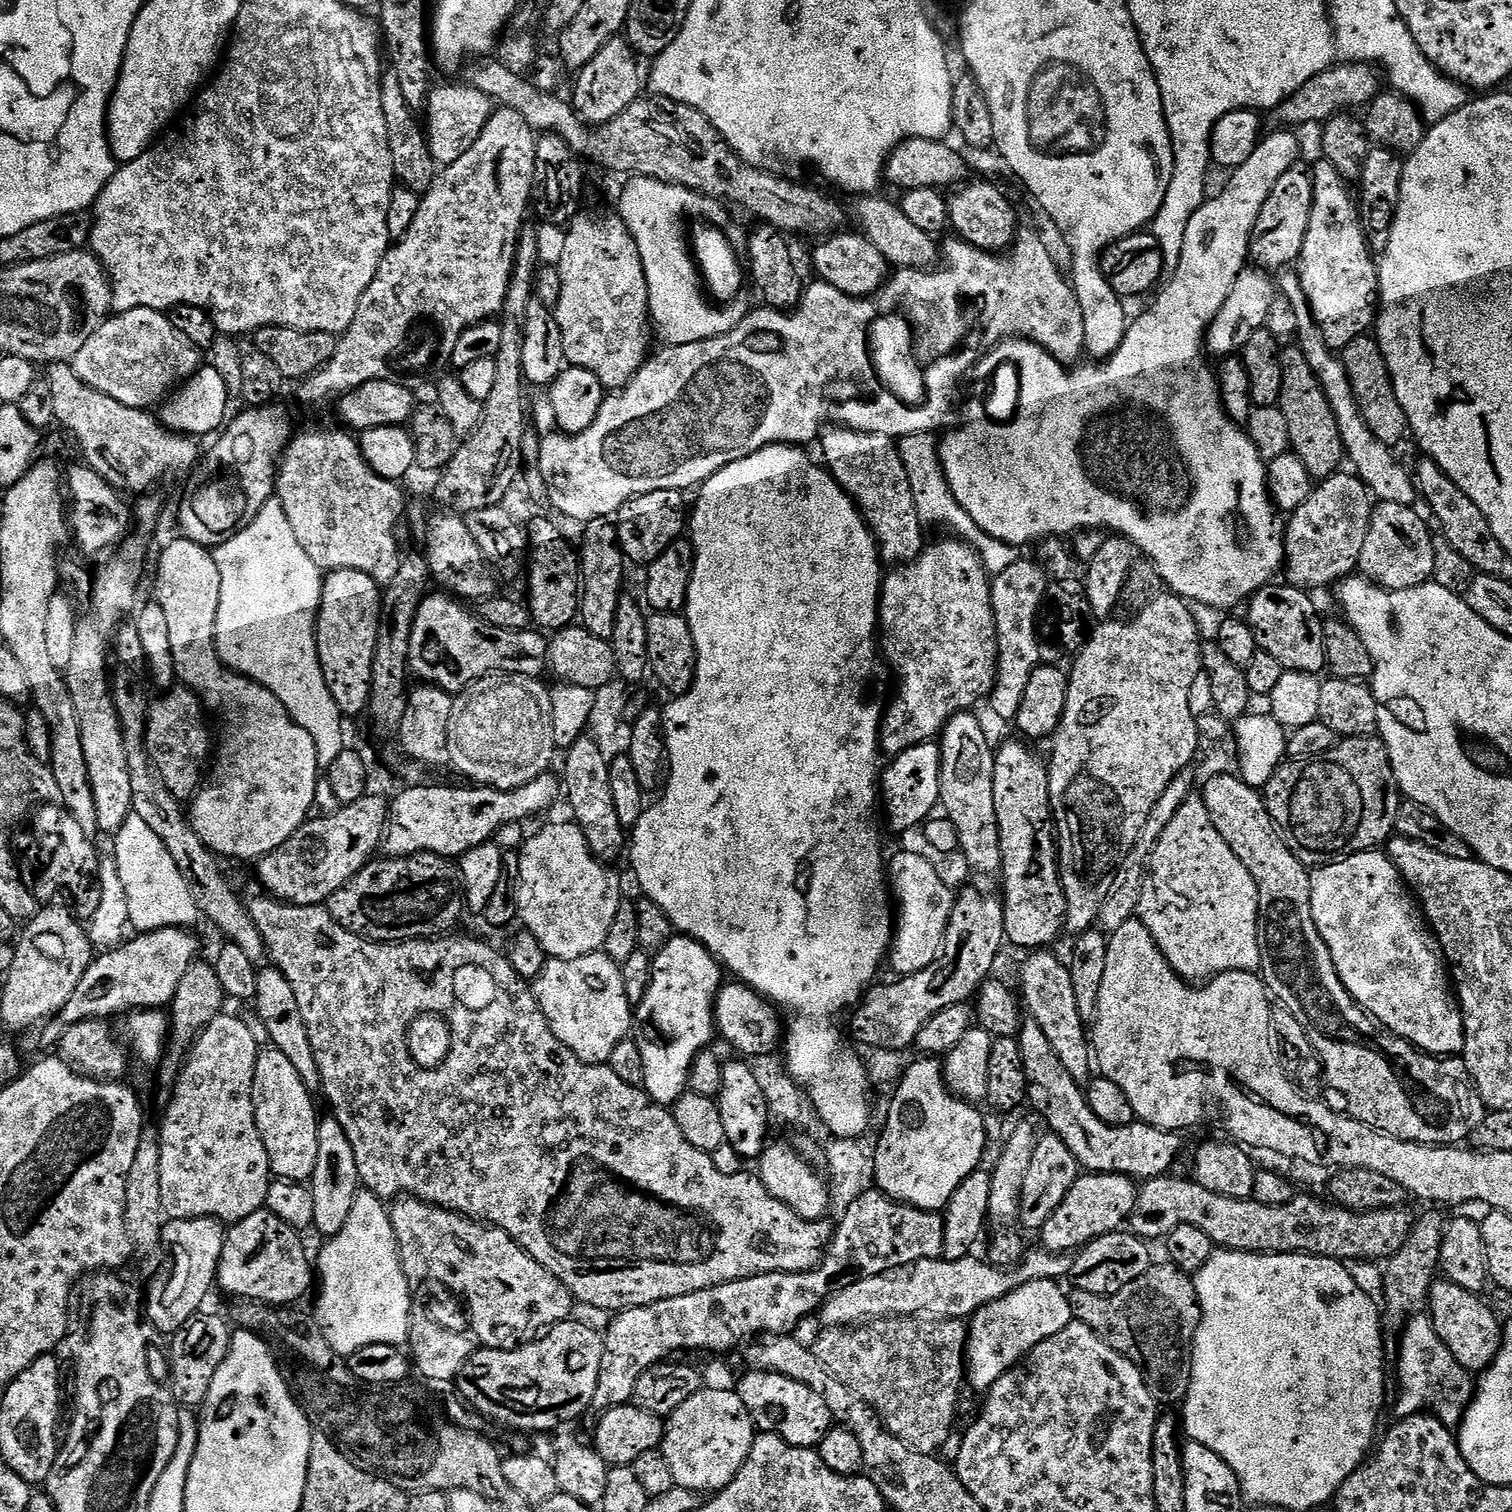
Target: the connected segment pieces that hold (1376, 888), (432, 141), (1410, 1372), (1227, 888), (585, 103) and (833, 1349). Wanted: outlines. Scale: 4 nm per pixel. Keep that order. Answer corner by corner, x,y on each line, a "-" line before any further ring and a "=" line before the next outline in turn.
1369,850
1367,852
1354,852
1343,858
1336,858
1333,864
1320,868
1311,873
1312,877
1312,913
1316,919
1316,925
1320,931
1321,938
1332,952
1332,960
1336,964
1336,973
1340,981
1346,986
1346,990
1363,1008
1369,1016
1375,1018
1387,1031
1408,1041
1419,1051
1429,1053
1437,1058
1452,1058
1464,1050
1464,1014
1460,1010
1457,997
1454,995
1453,985
1450,983
1450,965
1445,957
1444,948
1440,939
1432,931
1419,903
1407,884
1404,883
1399,869
1396,868
1392,857
1380,850
=
439,84
431,89
426,101
426,135
430,148
438,154
439,163
447,166
462,158
462,154
478,142
486,122
492,117
494,101
476,84
=
1429,1315
1413,1316
1401,1333
1398,1343
1400,1343
1398,1370
1401,1374
1402,1396
1396,1406
1397,1415
1417,1415
1425,1409
1424,1406
1450,1394
1454,1398
1465,1400
1471,1397
1472,1385
1470,1386
1470,1380
1463,1369
1465,1367
1444,1344
=
1193,794
1188,796
1186,802
1182,802
1178,814
1174,814
1170,826
1166,826
1166,830
1162,830
1162,838
1154,850
1150,871
1144,881
1138,916
1147,925
1153,939
1160,947
1160,952
1163,953
1164,959
1171,965
1173,971
1190,982
1207,982
1213,976
1217,976
1223,972
1251,972
1259,969
1258,966
1263,962
1264,956
1266,960
1266,948
1262,943
1260,886
1252,876
1252,871
1249,870
1247,863
1236,853
1232,845
1228,844
1226,837
1217,828
1216,821
1213,819
1212,812
1204,801
1203,795
=
617,38
606,42
606,46
602,46
602,50
598,50
598,54
594,54
594,58
590,62
586,62
583,68
579,69
576,80
576,93
570,96
575,109
584,118
585,121
591,122
593,125
606,123
608,120
615,118
621,114
632,102
646,92
646,68
643,68
642,57
631,42
626,38
=
904,1314
899,1318
885,1318
882,1320
873,1320
865,1323
863,1326
839,1326
836,1328
825,1327
824,1333
820,1336
816,1348
820,1351
820,1360
838,1376
842,1383
849,1384
850,1387
856,1388
857,1397
871,1405
872,1408
879,1413
886,1421
886,1428
893,1436
897,1436
900,1440
905,1440
907,1444
911,1444
913,1448
919,1448
922,1452
929,1454
939,1453
939,1449
943,1445
947,1445
953,1439
954,1434
946,1434
946,1430
954,1430
953,1428
928,1428
924,1416
924,1410
920,1408
957,1408
961,1407
960,1387
966,1384
966,1353
968,1351
968,1329
969,1325
964,1320
949,1320
947,1318
913,1318
911,1315

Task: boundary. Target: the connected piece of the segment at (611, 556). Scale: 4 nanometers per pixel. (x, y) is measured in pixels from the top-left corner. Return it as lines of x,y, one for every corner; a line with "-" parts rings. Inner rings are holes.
601,518
587,521
584,532
584,556
582,552
582,599
579,601
578,616
583,627
589,628
596,636
610,638
614,634
614,626
618,618
618,608
624,584
624,564
626,557
620,546
620,534
617,525
611,519

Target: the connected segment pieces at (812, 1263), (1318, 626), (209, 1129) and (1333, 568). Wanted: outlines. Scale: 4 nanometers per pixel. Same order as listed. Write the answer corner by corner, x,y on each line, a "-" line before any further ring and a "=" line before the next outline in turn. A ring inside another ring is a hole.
271,902
264,908
264,912
256,912
254,919
259,935
264,935
264,940
268,943
268,948
274,955
280,956
278,966
288,976
296,988
297,993
306,1001
306,1019
308,1022
308,1039
312,1041
312,1051
314,1053
314,1064
320,1067
320,1074
330,1087
336,1088
340,1097
337,1098
336,1104
340,1107
339,1115
354,1129
354,1143
356,1146
356,1158
360,1161
361,1169
368,1170
372,1168
372,1173
367,1173
366,1188
369,1192
375,1192
381,1198
397,1198
405,1194
415,1194
421,1200
426,1200
434,1205
440,1205
447,1209
467,1210
473,1217
483,1218
493,1225
503,1228
512,1237
519,1241
521,1247
533,1256
538,1262
544,1264
544,1267
563,1282
579,1299
593,1300
596,1304
620,1304
616,1306
635,1306
638,1304
653,1304
666,1298
678,1298
698,1290
713,1288
726,1282
734,1282
742,1278
751,1276
761,1276
767,1272
811,1272
823,1261
826,1253
829,1251
829,1244
832,1243
834,1228
828,1225
827,1219
807,1220
800,1217
788,1203
780,1201
772,1196
771,1191
766,1188
760,1180
759,1175
748,1172
723,1172
716,1165
717,1157
710,1152
703,1152
698,1146
694,1146
686,1138
678,1126
675,1115
665,1105
657,1104
643,1087
634,1086
626,1082
619,1076
607,1063
590,1064
586,1060
580,1060
574,1054
574,1050
566,1048
559,1036
552,1030
552,1025
548,1022
540,1002
536,998
536,993
530,987
529,981
523,975
517,972
515,965
507,955
504,956
496,948
491,948
488,944
483,944
480,940
475,940
472,936
456,936
457,934
444,934
439,938
417,938
414,940
398,940
395,942
381,942
371,939
361,933
352,931
351,928
343,928
341,924
332,917
331,911
327,907
318,904
292,904
289,902
-
426,1012
435,1012
437,1014
446,1014
447,1019
455,1025
452,1034
452,1049
444,1062
437,1068
422,1068
419,1061
412,1056
412,1049
406,1039
405,1029
400,1029
400,1024
407,1025
416,1019
418,1014
=
1273,582
1259,588
1247,605
1246,619
1256,631
1257,645
1263,651
1274,654
1274,658
1278,658
1285,669
1320,674
1328,663
1325,621
1320,621
1315,602
1304,593
1307,591
1303,587
1280,583
=
221,1014
216,1016
204,1027
200,1037
192,1046
192,1051
186,1061
186,1067
181,1071
178,1083
175,1085
174,1093
176,1097
172,1100
172,1105
168,1108
168,1114
162,1127
162,1139
160,1142
160,1167
164,1169
164,1186
166,1189
166,1200
170,1205
170,1212
173,1217
186,1220
197,1220
200,1216
217,1218
222,1222
235,1222
246,1218
250,1214
261,1211
268,1203
268,1191
274,1179
272,1163
268,1157
266,1146
262,1142
262,1134
258,1130
256,1121
256,1097
253,1096
254,1074
256,1073
256,1063
262,1051
262,1044
256,1041
256,1036
252,1033
252,1028
244,1020
239,1020
236,1016
=
1337,470
1331,476
1321,479
1319,490
1313,491
1312,497
1294,513
1296,521
1290,524
1286,532
1286,564
1290,569
1296,568
1295,583
1300,586
1308,584
1328,584
1355,573
1360,563
1362,546
1366,546
1366,536
1372,526
1374,511
1374,493
1359,476
1351,471

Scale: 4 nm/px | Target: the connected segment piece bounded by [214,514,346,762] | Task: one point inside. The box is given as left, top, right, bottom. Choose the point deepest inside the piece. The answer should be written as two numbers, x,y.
271,590

